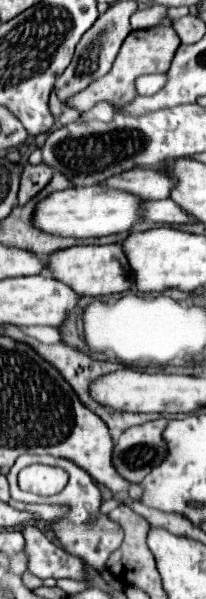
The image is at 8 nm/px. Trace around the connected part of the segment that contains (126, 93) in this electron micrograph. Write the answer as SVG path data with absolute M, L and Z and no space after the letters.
M154 26L154 28L130 32L120 48L120 54L116 58L116 64L112 66L112 72L108 72L108 76L104 76L104 80L96 80L96 84L90 84L84 92L80 92L80 96L74 96L74 100L68 100L66 106L74 106L78 110L88 110L100 100L106 100L120 108L130 104L132 100L138 98L136 78L140 78L144 74L166 74L170 70L170 64L172 64L172 58L176 54L178 46L180 46L180 38L174 32L174 28Z

